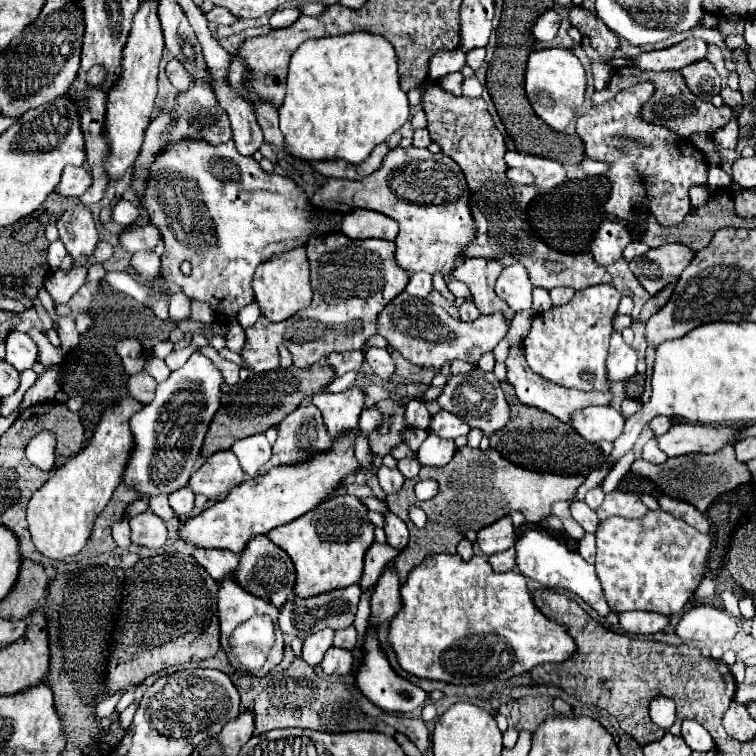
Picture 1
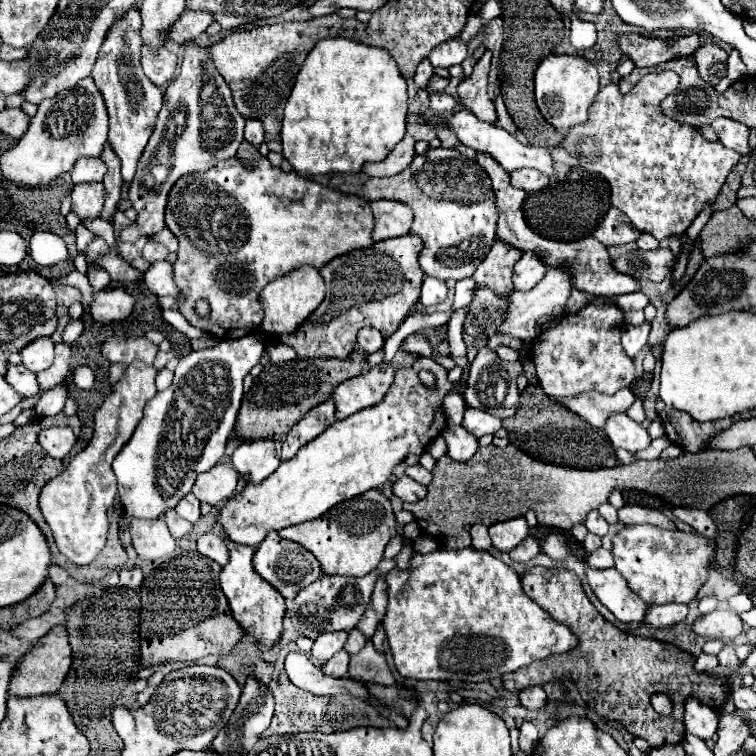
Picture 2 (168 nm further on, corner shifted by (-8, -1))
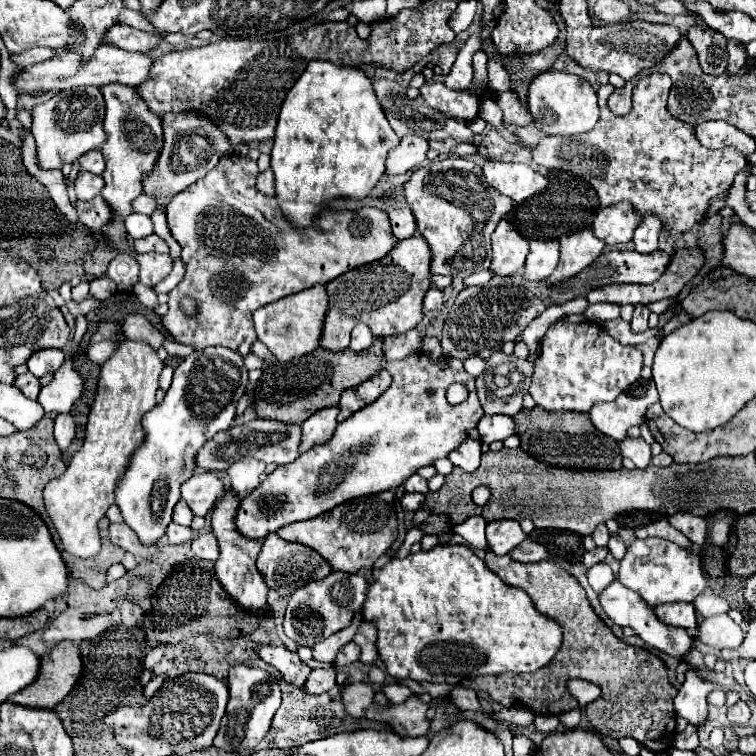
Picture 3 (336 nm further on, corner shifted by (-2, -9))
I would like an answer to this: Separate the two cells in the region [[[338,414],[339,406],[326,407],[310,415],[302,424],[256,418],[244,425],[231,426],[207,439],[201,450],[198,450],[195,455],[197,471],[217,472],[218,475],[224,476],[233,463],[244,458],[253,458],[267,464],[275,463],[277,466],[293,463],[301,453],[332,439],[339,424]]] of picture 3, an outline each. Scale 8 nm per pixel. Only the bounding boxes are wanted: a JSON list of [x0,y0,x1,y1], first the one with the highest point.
[[299,406,339,453],[195,418,301,476]]

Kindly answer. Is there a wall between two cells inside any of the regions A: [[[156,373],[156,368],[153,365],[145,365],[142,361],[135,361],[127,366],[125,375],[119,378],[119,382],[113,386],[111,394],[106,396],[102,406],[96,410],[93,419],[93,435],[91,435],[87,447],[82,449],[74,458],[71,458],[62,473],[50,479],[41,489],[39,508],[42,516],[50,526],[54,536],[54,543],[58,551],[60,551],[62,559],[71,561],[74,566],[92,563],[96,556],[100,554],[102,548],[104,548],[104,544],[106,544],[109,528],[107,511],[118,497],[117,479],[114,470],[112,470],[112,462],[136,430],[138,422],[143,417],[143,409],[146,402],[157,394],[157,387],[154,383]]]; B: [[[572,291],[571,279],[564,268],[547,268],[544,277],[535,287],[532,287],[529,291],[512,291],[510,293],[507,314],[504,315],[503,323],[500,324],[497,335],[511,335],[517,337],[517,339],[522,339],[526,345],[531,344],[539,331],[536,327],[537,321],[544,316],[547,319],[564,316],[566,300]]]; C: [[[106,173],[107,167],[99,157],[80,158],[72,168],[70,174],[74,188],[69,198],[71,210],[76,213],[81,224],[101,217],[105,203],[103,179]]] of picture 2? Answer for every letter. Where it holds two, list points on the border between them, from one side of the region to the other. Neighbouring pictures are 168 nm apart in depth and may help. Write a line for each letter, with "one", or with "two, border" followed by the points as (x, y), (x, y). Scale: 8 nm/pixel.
A: one
B: one
C: two, border (102, 182), (82, 182), (74, 185)

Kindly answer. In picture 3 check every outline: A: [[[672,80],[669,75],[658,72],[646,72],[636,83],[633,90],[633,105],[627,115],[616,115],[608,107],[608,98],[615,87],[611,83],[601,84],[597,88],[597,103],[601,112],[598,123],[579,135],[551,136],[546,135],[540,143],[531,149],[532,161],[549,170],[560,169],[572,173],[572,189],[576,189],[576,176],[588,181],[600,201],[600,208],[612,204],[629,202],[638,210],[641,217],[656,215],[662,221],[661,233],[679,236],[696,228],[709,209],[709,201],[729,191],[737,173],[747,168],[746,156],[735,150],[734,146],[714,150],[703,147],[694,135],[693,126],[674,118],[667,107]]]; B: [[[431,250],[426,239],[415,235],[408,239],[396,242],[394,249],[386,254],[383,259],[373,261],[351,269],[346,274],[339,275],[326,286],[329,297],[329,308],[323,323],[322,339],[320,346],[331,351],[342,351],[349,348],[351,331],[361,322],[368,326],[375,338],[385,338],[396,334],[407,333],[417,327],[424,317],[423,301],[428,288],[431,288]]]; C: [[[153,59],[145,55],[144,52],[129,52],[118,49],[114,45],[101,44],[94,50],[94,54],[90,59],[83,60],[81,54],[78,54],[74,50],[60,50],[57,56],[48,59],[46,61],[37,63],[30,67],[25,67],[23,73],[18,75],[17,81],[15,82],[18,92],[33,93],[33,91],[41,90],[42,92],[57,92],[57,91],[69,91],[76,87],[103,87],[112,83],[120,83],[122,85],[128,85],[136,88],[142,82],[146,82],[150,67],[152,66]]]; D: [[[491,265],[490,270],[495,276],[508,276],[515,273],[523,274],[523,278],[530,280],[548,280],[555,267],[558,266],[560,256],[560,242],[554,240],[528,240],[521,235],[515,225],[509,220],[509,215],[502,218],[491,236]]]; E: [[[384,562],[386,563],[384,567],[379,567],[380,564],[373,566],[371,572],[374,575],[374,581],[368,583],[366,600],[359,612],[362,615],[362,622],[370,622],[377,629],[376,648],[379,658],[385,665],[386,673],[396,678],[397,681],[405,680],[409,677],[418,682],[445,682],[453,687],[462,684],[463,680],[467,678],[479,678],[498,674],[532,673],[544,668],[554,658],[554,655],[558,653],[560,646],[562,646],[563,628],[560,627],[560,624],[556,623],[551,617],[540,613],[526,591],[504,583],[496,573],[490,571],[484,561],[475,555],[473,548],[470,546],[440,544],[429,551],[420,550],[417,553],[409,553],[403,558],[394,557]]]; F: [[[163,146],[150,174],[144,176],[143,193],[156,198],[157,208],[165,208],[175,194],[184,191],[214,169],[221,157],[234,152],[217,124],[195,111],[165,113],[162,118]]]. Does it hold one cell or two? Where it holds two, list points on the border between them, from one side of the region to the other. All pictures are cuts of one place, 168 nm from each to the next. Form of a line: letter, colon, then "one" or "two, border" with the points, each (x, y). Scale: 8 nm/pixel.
A: one
B: one
C: one
D: two, border (529, 240), (528, 251), (521, 271)
E: one
F: one

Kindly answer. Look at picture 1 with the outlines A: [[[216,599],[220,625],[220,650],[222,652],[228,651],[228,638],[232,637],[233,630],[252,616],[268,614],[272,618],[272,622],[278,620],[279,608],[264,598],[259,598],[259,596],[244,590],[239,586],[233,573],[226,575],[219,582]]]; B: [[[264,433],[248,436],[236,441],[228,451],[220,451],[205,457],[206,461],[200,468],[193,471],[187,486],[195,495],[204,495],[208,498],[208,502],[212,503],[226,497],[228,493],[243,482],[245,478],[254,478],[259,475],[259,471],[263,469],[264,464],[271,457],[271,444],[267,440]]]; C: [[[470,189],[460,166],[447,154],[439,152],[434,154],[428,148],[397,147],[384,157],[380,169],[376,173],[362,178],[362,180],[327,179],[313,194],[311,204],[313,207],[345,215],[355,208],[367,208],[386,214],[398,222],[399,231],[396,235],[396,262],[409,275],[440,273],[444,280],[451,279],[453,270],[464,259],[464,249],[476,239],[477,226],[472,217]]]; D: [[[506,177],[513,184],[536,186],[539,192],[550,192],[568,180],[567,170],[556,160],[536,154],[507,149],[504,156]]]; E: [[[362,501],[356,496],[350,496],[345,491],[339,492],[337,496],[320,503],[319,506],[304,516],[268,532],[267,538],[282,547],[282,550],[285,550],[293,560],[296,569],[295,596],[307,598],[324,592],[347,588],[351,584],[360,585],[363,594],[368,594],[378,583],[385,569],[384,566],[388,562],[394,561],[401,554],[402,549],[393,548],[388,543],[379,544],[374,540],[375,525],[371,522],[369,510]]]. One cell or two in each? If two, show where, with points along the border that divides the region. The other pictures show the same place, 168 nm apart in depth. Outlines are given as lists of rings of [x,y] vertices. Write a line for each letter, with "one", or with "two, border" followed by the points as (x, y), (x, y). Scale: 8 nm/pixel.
A: one
B: two, border (230, 449), (239, 463), (241, 472), (246, 477)
C: one
D: two, border (507, 168), (525, 168), (533, 176), (535, 184)
E: two, border (374, 540), (364, 554), (363, 569), (358, 583)

